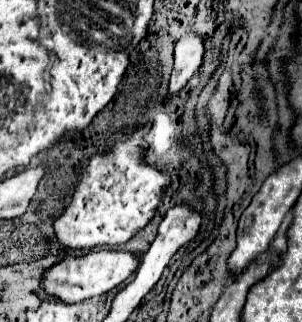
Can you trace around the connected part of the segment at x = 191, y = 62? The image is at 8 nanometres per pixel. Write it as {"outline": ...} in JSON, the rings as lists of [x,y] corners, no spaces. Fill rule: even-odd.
{"outline":[[[187,32],[183,38],[177,40],[175,66],[173,66],[173,74],[169,80],[171,94],[179,92],[191,80],[191,76],[199,70],[199,66],[203,62],[203,52],[205,52],[203,42],[205,42],[205,36],[193,34],[193,32]]]}

